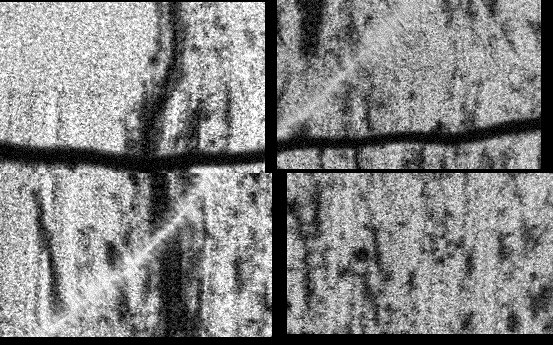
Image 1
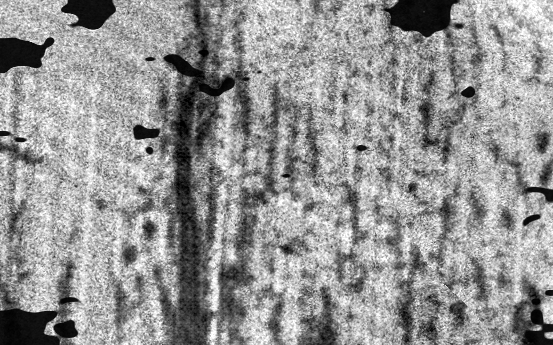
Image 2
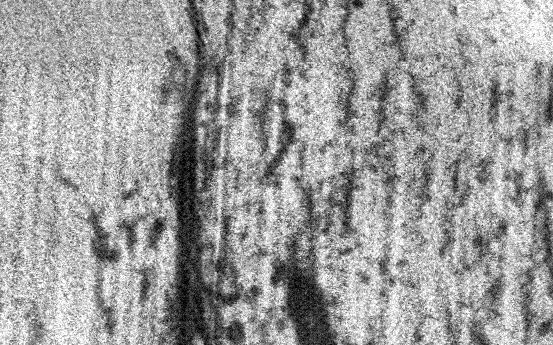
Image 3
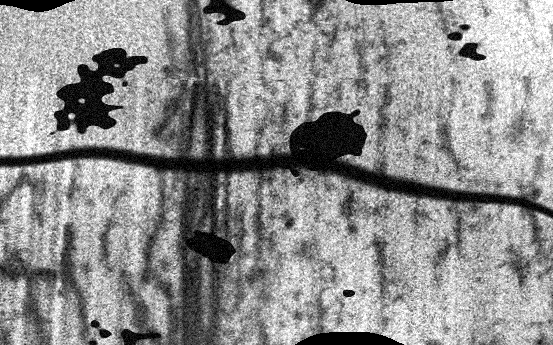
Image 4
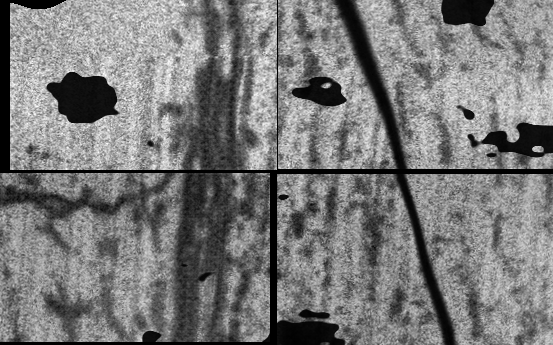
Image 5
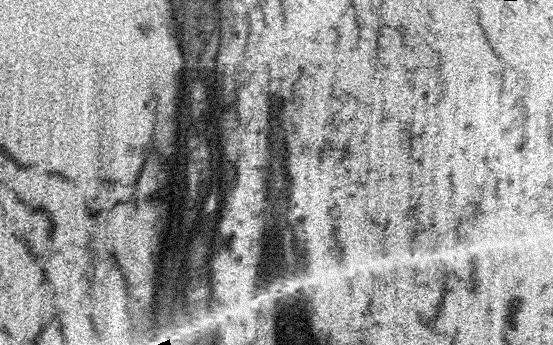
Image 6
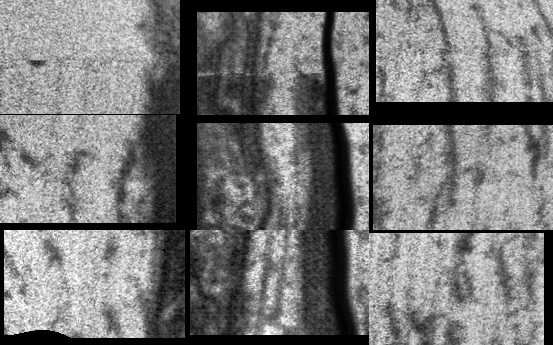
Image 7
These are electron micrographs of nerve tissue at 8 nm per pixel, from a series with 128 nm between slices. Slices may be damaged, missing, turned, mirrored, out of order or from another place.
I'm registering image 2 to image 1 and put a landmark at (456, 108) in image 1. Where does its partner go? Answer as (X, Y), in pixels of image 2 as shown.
(455, 88)

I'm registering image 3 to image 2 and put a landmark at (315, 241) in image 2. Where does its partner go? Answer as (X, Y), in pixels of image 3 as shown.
(308, 232)

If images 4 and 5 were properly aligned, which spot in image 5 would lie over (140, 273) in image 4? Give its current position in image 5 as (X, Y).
(138, 280)

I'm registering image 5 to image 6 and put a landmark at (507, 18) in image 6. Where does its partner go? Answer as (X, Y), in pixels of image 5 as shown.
(505, 15)

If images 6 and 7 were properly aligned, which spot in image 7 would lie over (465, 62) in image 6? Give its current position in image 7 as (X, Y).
(465, 47)

